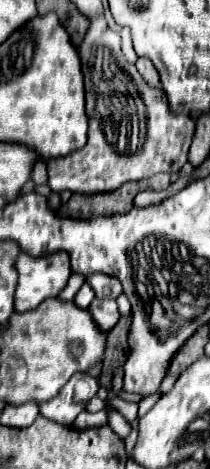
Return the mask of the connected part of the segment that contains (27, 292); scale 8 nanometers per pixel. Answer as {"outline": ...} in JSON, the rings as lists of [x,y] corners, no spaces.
{"outline":[[[20,254],[16,260],[18,286],[16,286],[16,312],[36,308],[42,300],[58,296],[64,290],[72,268],[68,266],[68,254],[44,254],[40,258]]]}

